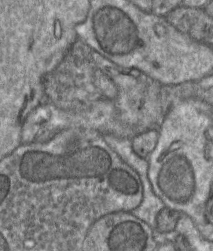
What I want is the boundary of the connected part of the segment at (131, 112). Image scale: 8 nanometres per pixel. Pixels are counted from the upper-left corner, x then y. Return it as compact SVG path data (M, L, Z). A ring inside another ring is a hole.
M92 50L91 56L96 68L106 74L118 89L117 97L113 101L120 120L134 128L136 134L151 128L158 128L166 113L160 100L162 85L137 69L127 69L118 66L95 50Z

